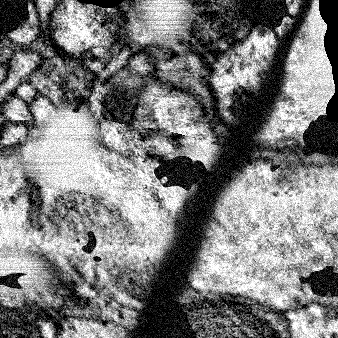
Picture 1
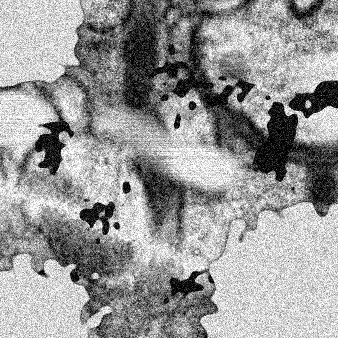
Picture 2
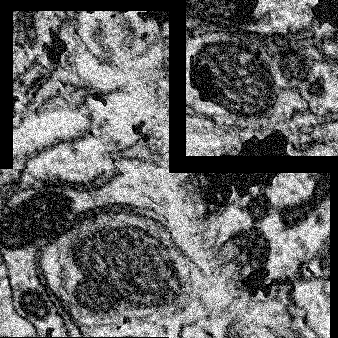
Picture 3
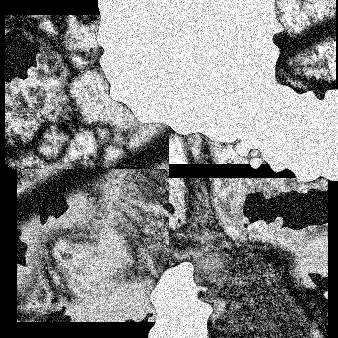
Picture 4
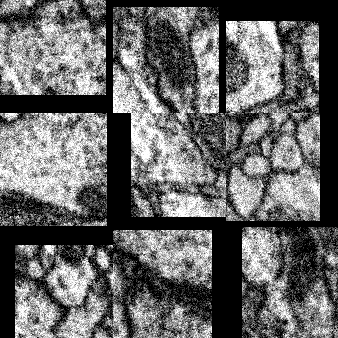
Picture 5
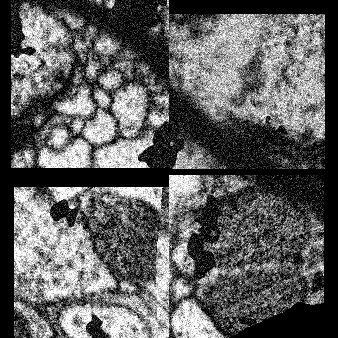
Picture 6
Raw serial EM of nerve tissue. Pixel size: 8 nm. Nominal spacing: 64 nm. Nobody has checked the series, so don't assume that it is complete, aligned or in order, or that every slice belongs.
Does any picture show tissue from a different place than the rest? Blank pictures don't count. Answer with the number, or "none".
3

